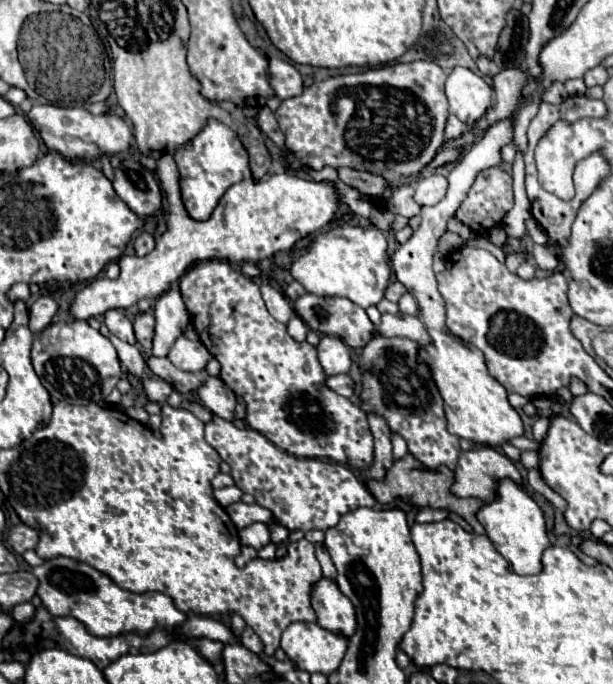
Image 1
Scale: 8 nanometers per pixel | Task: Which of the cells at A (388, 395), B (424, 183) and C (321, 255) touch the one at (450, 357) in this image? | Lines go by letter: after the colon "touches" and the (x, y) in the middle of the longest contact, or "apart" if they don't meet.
A: touches (438, 391)
B: touches (442, 198)
C: touches (390, 268)

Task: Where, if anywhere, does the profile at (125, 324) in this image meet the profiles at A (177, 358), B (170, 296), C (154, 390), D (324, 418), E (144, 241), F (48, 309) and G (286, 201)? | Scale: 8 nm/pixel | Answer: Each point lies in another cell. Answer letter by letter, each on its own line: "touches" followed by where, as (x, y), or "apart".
A: apart
B: apart
C: apart
D: apart
E: apart
F: apart
G: touches (113, 308)

